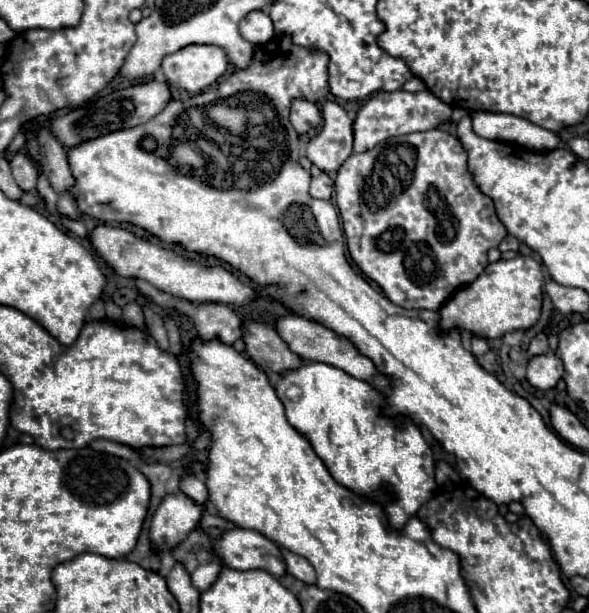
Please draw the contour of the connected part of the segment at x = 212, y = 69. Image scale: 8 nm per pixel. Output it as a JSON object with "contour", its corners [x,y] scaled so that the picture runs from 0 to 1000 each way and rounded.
{"contour":[[[314,75],[277,95],[273,114],[287,137],[338,153],[358,140],[385,111],[389,98],[372,75]]]}

